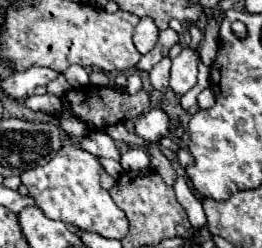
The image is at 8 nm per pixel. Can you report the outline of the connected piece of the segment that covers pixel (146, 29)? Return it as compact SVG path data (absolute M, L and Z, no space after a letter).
M142 18L138 22L138 26L133 31L133 42L137 50L142 54L148 53L154 48L160 30L156 28L156 24L150 18Z

